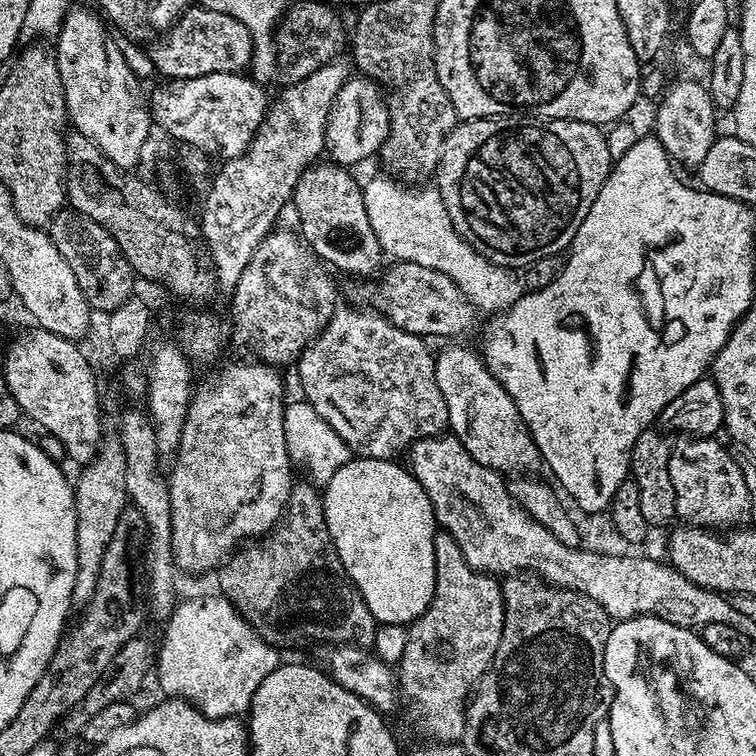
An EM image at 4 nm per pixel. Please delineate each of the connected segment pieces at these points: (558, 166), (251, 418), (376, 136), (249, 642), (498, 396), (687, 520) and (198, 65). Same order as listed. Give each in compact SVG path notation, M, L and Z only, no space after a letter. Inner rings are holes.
M493 116L457 123L442 146L434 173L434 187L442 194L450 222L478 254L503 268L523 270L530 262L559 256L571 245L578 226L590 214L598 190L612 173L614 152L608 149L605 129L581 120L545 120Z
M255 358L240 360L237 364L228 364L220 372L216 384L208 380L204 385L197 387L192 394L192 401L188 404L188 413L182 426L182 438L178 450L174 453L174 466L172 472L168 474L168 493L171 502L171 542L172 558L176 562L176 567L181 573L184 572L208 572L219 569L227 561L228 557L246 541L267 535L280 523L280 518L284 514L284 507L288 505L288 499L292 493L294 477L292 477L293 457L288 455L286 450L286 430L284 429L284 384L280 381L280 376L275 367L265 364Z
M353 75L338 90L326 122L324 152L333 164L353 166L368 160L383 149L388 138L388 101L375 80Z
M223 594L204 596L201 600L188 600L184 604L184 613L180 616L180 624L169 630L172 639L172 656L164 660L164 677L160 684L169 688L169 693L179 699L193 704L206 718L225 720L231 716L243 717L254 698L254 690L262 686L262 678L273 672L282 662L277 649L269 644L243 616L236 610L236 605Z
M444 348L435 357L438 390L446 398L448 428L466 446L470 458L501 474L535 473L542 464L538 446L532 441L522 414L518 414L518 406L514 406L498 378L490 374L483 355L468 348Z
M680 438L673 443L670 482L674 482L676 515L688 526L735 530L751 521L748 519L752 516L754 501L750 498L739 459L735 455L732 457L718 441L716 438Z
M189 7L156 42L152 48L152 64L168 80L193 80L206 74L227 72L243 73L252 62L250 30L246 30L238 18L230 18L230 14L209 8Z

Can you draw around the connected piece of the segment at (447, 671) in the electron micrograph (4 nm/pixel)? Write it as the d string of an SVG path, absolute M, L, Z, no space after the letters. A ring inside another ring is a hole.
M437 531L434 538L434 566L436 567L436 585L434 586L434 594L430 606L423 614L411 624L407 625L408 637L406 638L406 654L402 654L398 665L398 688L401 693L408 695L408 700L412 703L412 708L416 711L416 716L420 719L420 728L436 742L460 742L464 739L464 714L466 705L482 677L484 671L488 669L492 663L494 654L498 650L498 642L502 638L502 626L504 625L504 599L500 593L501 581L497 577L480 572L476 568L471 568L466 562L466 558L462 558L462 550L458 550L458 542L454 542L454 538L450 538L450 534L446 531Z

